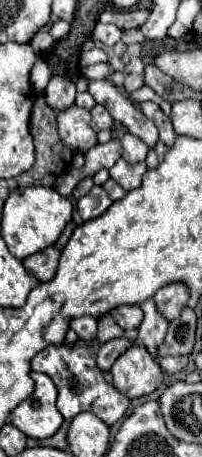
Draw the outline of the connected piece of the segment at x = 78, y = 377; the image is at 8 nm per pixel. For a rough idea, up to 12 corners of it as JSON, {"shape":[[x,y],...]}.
{"shape":[[99,340],[47,346],[31,370],[53,378],[57,410],[107,426],[129,398],[97,370]]}

